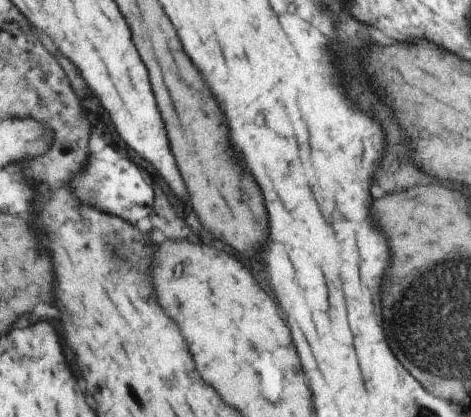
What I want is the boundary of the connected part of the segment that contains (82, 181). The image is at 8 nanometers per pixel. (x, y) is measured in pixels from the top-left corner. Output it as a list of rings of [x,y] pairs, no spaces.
[[[107,146],[105,150],[91,154],[83,172],[75,176],[73,188],[75,194],[85,204],[95,206],[107,214],[119,216],[131,224],[137,224],[139,220],[147,218],[153,212],[153,202],[155,202],[153,186],[147,182],[147,178],[143,180],[143,170],[129,158],[123,158],[119,150],[115,150],[113,146]]]

